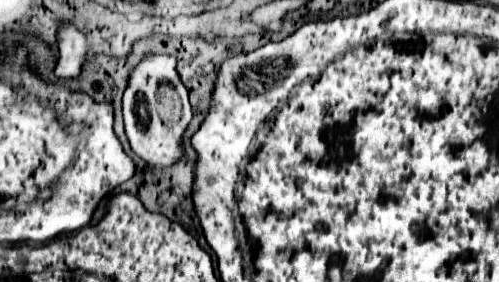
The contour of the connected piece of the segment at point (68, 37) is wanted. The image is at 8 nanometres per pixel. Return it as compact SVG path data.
M58 23L58 51L60 61L56 67L56 77L78 77L82 73L82 65L86 61L86 55L90 53L90 47L86 43L86 37L82 31L78 31L70 23Z

